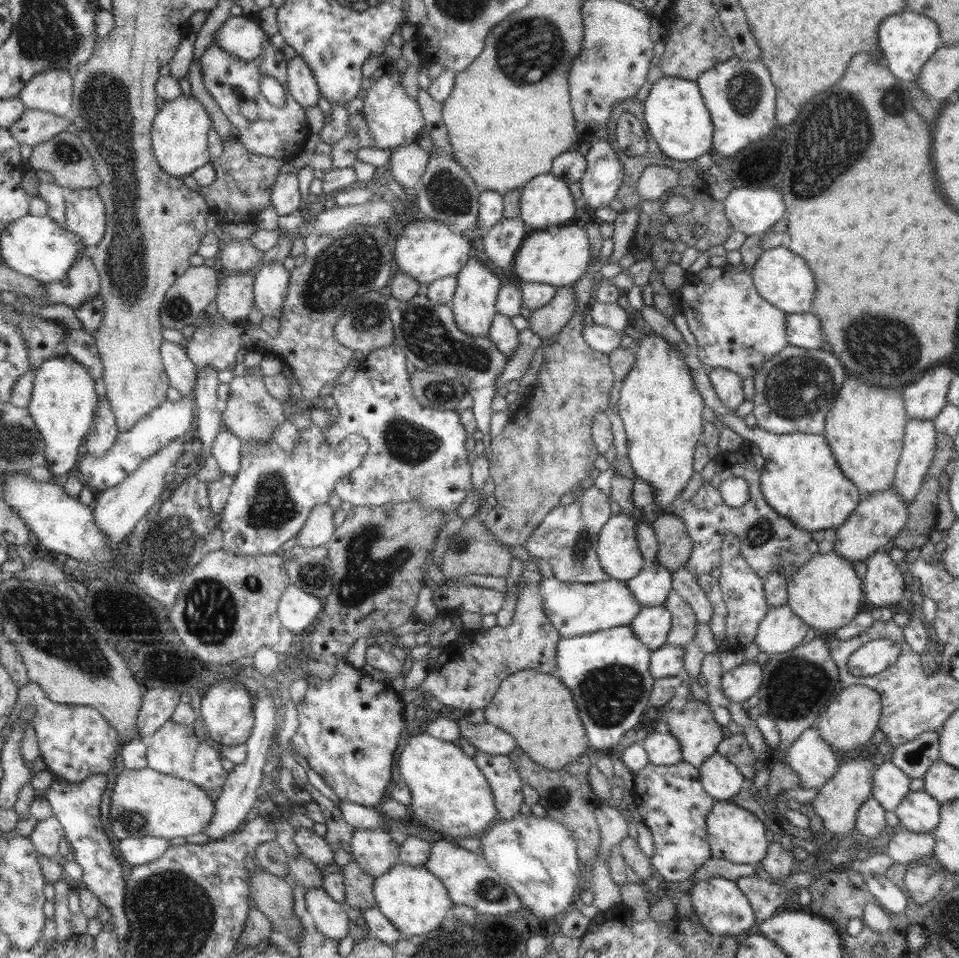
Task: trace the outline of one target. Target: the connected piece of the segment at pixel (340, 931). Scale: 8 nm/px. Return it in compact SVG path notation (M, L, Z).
M323 888L306 890L304 897L307 911L320 934L337 942L350 934L353 926L349 923L346 905L336 902Z

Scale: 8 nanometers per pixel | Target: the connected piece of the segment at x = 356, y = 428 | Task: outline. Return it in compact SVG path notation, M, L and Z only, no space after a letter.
M396 342L374 349L358 363L356 377L349 384L338 385L332 395L339 410L336 422L325 429L326 440L336 447L351 434L366 437L369 449L364 460L348 476L338 480L335 493L342 502L356 507L373 507L388 503L401 503L416 499L426 509L442 509L450 513L458 508L472 487L471 465L468 461L466 440L469 435L455 410L434 411L424 408L414 396L410 385L411 375L406 365L406 355Z

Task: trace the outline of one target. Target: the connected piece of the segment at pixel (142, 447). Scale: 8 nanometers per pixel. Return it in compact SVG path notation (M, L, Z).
M182 396L180 401L167 400L163 402L160 406L152 409L146 416L140 418L132 429L120 431L116 442L108 449L108 453L104 457L92 457L90 453L82 452L74 472L87 487L94 486L94 488L103 491L117 486L130 473L134 472L144 459L148 459L152 453L168 446L170 441L174 441L176 437L188 434L192 426L194 408L195 402L190 398L186 398L186 396Z

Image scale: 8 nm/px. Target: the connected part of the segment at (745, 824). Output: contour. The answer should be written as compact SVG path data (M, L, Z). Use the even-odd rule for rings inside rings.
M716 800L708 813L706 824L707 841L712 857L751 866L766 856L769 846L769 841L766 839L766 827L752 811L730 800Z

